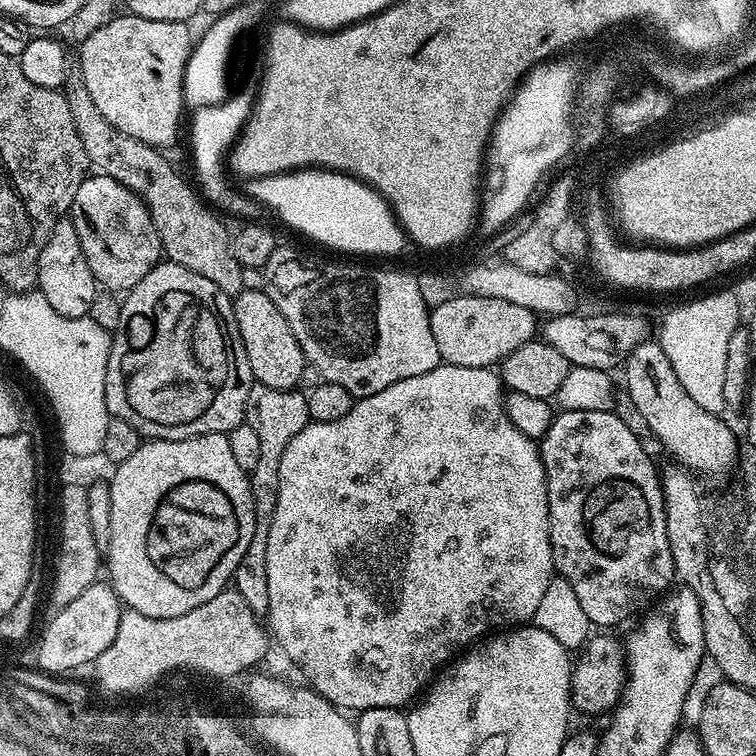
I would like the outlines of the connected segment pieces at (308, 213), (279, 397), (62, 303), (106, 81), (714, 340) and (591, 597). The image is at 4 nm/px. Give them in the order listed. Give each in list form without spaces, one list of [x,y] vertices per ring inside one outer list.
[[[312,164],[312,168],[294,170],[294,176],[275,176],[276,208],[288,219],[292,228],[313,236],[320,244],[329,244],[332,248],[341,248],[344,252],[373,252],[380,256],[383,252],[396,252],[406,244],[406,233],[401,226],[400,208],[391,200],[385,190],[372,194],[372,188],[362,178],[344,178],[344,174],[332,174],[332,170]]]
[[[254,390],[246,398],[244,419],[258,433],[262,442],[262,455],[258,458],[258,466],[254,466],[250,473],[256,511],[254,538],[250,538],[250,546],[246,546],[246,554],[242,554],[242,562],[238,562],[231,583],[253,614],[257,618],[264,618],[267,617],[270,606],[270,586],[266,578],[266,542],[270,538],[270,526],[274,510],[278,506],[278,466],[282,466],[282,453],[286,451],[286,446],[290,446],[290,438],[294,438],[294,434],[298,434],[310,422],[307,395],[300,390]]]
[[[61,218],[54,226],[46,246],[42,246],[42,254],[36,263],[36,288],[44,295],[46,302],[54,306],[58,314],[66,318],[88,315],[90,306],[98,294],[98,285],[96,276],[82,254],[82,246],[78,242],[78,234],[71,219]]]
[[[121,14],[102,26],[102,30],[90,34],[90,38],[86,38],[86,42],[78,48],[78,69],[102,117],[123,134],[159,150],[167,149],[167,144],[175,142],[176,131],[180,128],[180,111],[185,111],[186,108],[183,78],[188,56],[194,47],[194,36],[188,33],[188,27],[183,20],[151,20]]]
[[[724,290],[670,309],[660,324],[658,342],[666,358],[670,358],[670,366],[674,366],[678,382],[687,384],[690,398],[694,398],[702,410],[717,414],[725,411],[722,385],[726,379],[726,346],[730,342],[730,334],[734,334],[740,323],[738,302],[731,290]]]
[[[546,434],[538,447],[548,483],[552,562],[563,580],[574,586],[574,594],[578,594],[578,603],[589,625],[596,627],[597,624],[597,629],[608,630],[611,624],[620,624],[635,612],[643,613],[657,597],[673,587],[676,576],[670,538],[666,534],[660,472],[644,449],[645,441],[638,437],[634,440],[560,440],[560,436]]]

